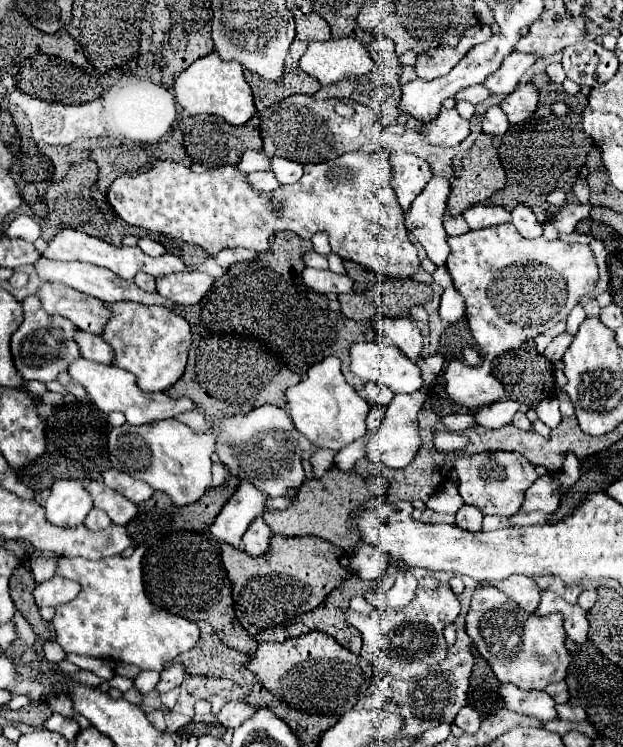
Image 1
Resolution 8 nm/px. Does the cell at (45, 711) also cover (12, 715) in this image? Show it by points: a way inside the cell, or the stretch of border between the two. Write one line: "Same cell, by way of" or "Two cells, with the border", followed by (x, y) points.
Same cell, by way of (36, 715)

